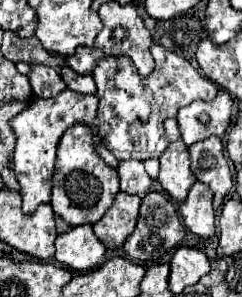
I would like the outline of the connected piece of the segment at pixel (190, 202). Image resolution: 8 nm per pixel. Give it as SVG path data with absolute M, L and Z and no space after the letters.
M196 182L190 188L186 200L180 204L180 216L184 220L184 226L200 238L210 238L216 232L212 190L204 182Z

